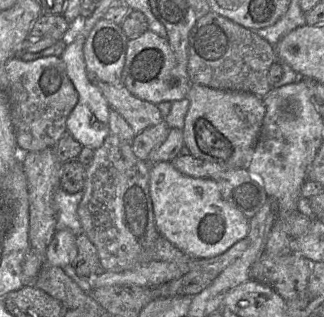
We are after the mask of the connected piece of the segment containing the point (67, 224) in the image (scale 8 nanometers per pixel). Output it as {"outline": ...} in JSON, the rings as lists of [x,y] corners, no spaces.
{"outline":[[[61,187],[53,196],[55,210],[57,212],[56,231],[70,230],[75,236],[82,232],[78,215],[78,205],[83,197],[83,190],[76,193],[68,193]]]}

